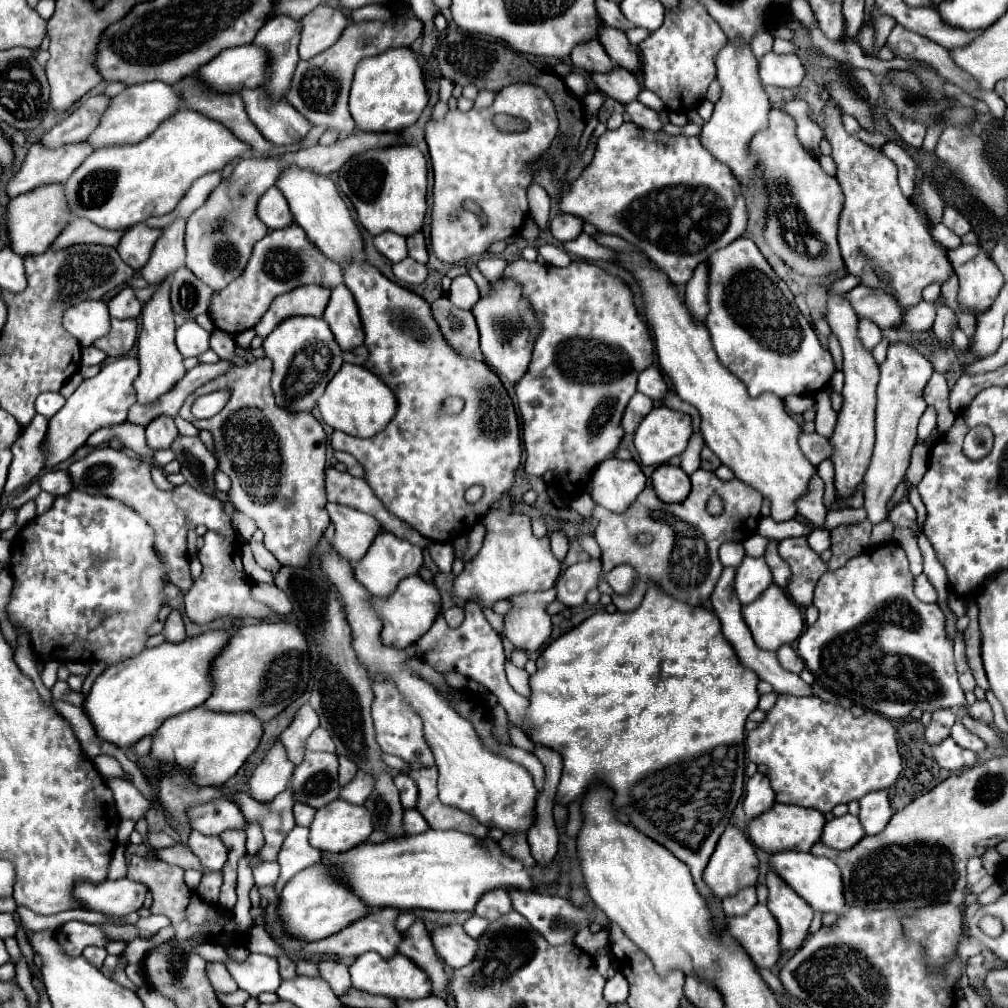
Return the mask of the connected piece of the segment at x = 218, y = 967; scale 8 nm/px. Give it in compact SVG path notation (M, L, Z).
M208 962L206 964L206 976L208 976L208 980L210 980L210 984L216 992L226 992L228 994L228 992L238 990L238 986L236 986L234 978L230 976L224 962Z

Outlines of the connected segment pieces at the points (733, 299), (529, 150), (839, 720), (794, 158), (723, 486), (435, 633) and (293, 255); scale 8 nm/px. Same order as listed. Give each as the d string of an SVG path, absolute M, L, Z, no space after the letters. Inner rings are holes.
M738 238L730 246L716 250L708 260L708 270L710 314L706 316L706 328L720 362L746 384L750 396L760 396L762 392L772 392L778 398L786 398L790 394L814 394L830 382L836 372L830 352L822 348L810 322L796 308L794 294L786 282L776 276L750 238Z
M512 84L496 92L494 102L482 110L460 112L450 108L442 120L430 118L426 124L426 144L434 168L434 206L430 220L432 252L448 264L466 262L472 256L484 256L490 244L506 240L522 230L528 218L526 190L532 184L532 172L538 158L550 148L558 132L558 118L548 94L530 84ZM506 114L526 120L526 130L508 132L494 124L494 116ZM464 200L474 200L488 216L490 230L484 230L478 216L462 210Z
M778 696L772 710L766 712L766 718L754 730L748 732L746 750L752 762L760 762L766 766L766 776L772 784L772 790L776 792L776 802L814 808L822 814L832 812L836 804L860 800L862 796L876 790L888 790L898 780L902 770L902 760L896 744L896 730L884 716L866 712L864 716L854 718L850 710L838 704L824 702L816 696Z
M770 110L770 126L752 140L752 152L764 164L764 180L770 190L770 212L766 222L766 242L776 256L804 276L826 276L844 268L836 228L842 210L842 190L836 178L826 176L818 160L812 158L796 138L794 120L782 110Z
M696 470L690 474L692 490L686 500L676 504L662 502L652 486L648 484L638 498L620 514L606 510L596 504L592 510L592 518L598 522L594 530L594 538L602 550L602 570L610 572L620 564L628 564L636 570L636 584L628 594L616 594L608 582L600 582L598 590L608 594L620 612L632 612L640 606L642 596L646 592L646 582L656 580L658 586L680 598L688 604L702 604L710 598L720 574L722 564L718 562L718 548L724 542L744 542L750 534L756 532L758 522L762 518L762 496L750 486L742 486L742 482L720 480L714 472ZM710 496L720 496L724 502L724 510L718 516L712 516L706 510L706 502ZM638 534L650 534L650 544L640 544Z
M466 604L464 610L466 610L466 618L458 628L450 628L443 615L439 614L428 632L416 642L416 648L418 648L416 656L422 658L424 662L428 662L436 672L454 670L468 678L474 678L476 682L482 682L504 706L508 720L514 726L526 724L528 698L522 698L520 694L516 694L506 680L506 674L504 674L506 656L504 656L504 648L502 648L502 638L488 624L486 616L482 614L482 610L476 604Z
M292 224L282 230L270 230L260 242L256 242L244 272L226 288L212 294L208 314L214 326L232 326L218 330L228 334L240 334L258 324L258 320L278 294L284 294L302 284L324 284L328 288L336 288L338 284L342 284L342 278L342 266L318 252L316 246L306 238L304 230L298 224Z

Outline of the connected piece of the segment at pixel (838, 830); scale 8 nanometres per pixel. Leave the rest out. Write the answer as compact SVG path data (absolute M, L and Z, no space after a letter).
M844 814L840 818L832 818L826 822L822 832L822 842L836 850L850 850L864 836L864 828L858 816Z

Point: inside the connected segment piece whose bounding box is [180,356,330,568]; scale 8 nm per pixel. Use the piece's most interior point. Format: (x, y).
(276, 459)

